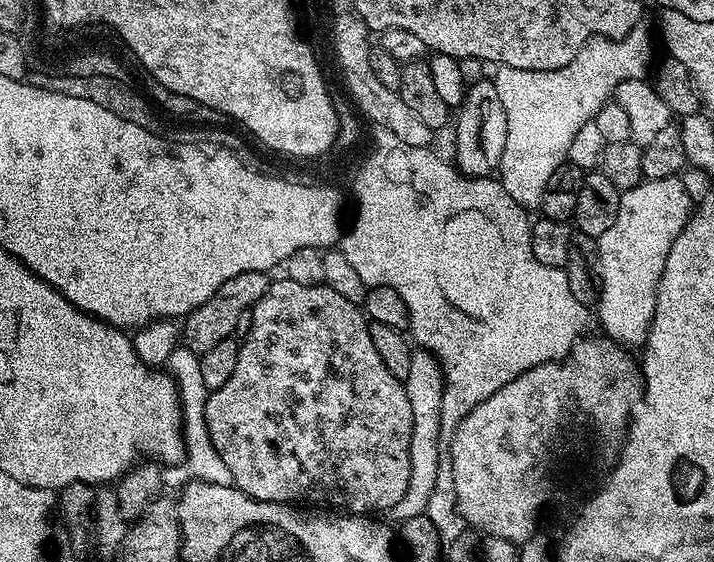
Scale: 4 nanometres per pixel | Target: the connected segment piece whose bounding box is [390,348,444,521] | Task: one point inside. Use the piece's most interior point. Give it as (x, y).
(424, 384)

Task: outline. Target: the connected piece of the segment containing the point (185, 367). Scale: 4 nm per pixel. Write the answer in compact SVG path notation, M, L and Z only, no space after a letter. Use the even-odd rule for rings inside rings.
M178 346L170 354L166 368L180 392L180 411L186 453L182 461L182 469L184 468L188 478L202 480L205 484L232 484L232 475L230 470L226 470L226 462L222 462L218 450L214 450L214 442L210 442L210 434L206 426L206 402L209 390L206 382L202 382L199 355L188 348Z

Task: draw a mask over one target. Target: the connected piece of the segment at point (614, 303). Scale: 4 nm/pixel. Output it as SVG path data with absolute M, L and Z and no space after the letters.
M679 175L658 178L657 180L643 179L638 186L625 188L621 191L618 202L618 218L606 234L598 237L600 249L600 324L603 333L625 346L643 345L648 338L648 331L656 313L656 295L662 278L662 270L666 266L666 254L670 254L670 246L674 246L674 238L682 234L686 222L694 211L694 201L686 194L686 186Z

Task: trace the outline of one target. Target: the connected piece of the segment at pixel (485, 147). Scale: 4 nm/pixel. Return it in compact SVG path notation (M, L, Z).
M482 78L478 82L468 85L464 101L460 104L458 111L454 116L454 128L456 124L456 160L454 159L455 167L458 169L461 176L469 178L488 178L499 169L502 162L502 150L506 150L506 110L502 106L502 102L498 99L498 90L496 89L496 81L492 78Z

